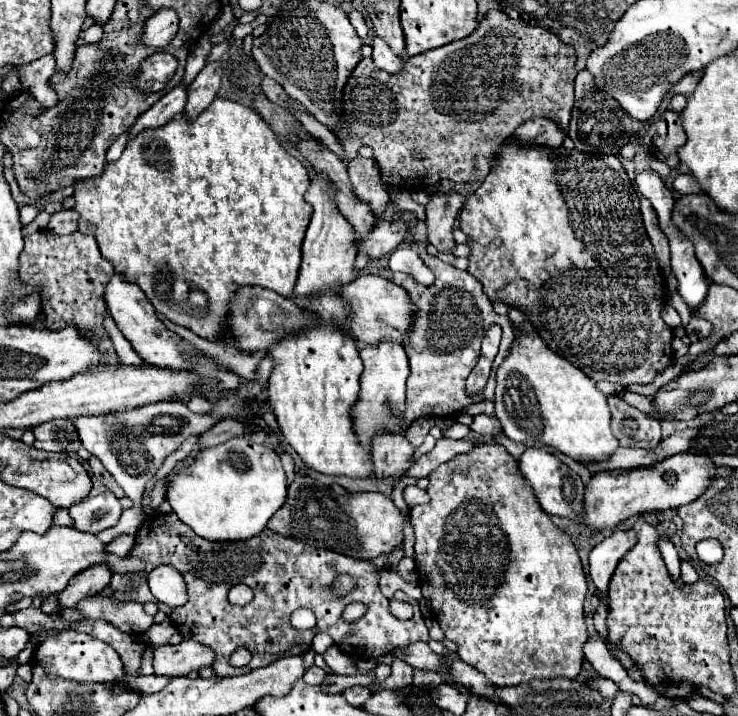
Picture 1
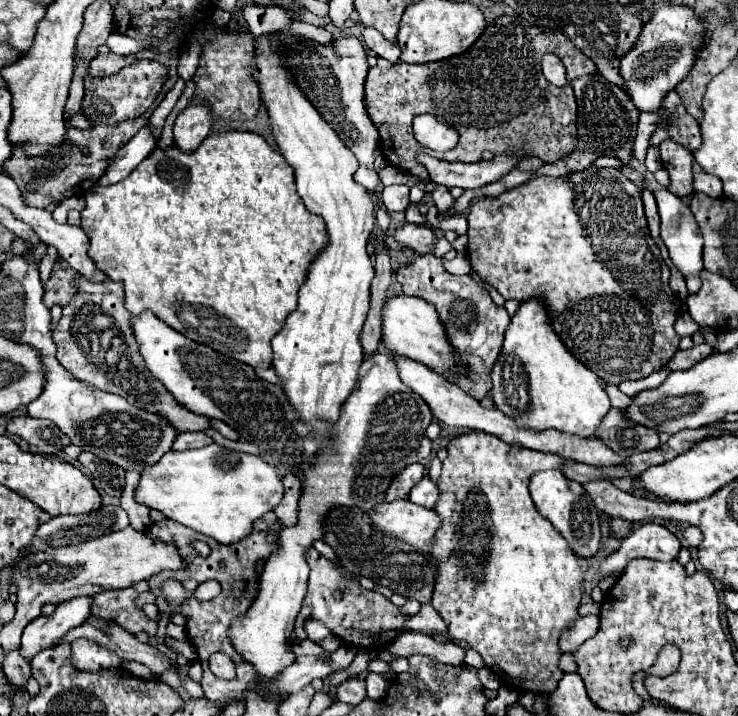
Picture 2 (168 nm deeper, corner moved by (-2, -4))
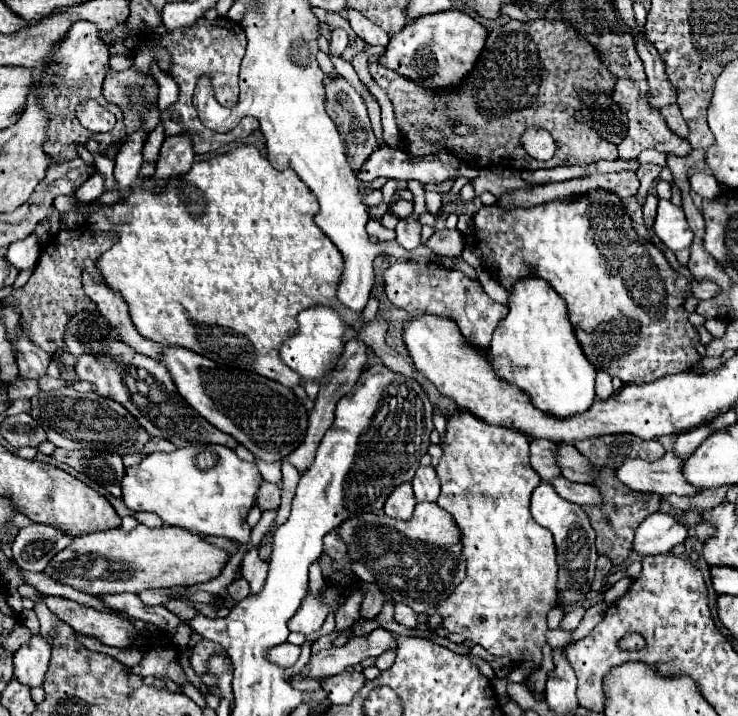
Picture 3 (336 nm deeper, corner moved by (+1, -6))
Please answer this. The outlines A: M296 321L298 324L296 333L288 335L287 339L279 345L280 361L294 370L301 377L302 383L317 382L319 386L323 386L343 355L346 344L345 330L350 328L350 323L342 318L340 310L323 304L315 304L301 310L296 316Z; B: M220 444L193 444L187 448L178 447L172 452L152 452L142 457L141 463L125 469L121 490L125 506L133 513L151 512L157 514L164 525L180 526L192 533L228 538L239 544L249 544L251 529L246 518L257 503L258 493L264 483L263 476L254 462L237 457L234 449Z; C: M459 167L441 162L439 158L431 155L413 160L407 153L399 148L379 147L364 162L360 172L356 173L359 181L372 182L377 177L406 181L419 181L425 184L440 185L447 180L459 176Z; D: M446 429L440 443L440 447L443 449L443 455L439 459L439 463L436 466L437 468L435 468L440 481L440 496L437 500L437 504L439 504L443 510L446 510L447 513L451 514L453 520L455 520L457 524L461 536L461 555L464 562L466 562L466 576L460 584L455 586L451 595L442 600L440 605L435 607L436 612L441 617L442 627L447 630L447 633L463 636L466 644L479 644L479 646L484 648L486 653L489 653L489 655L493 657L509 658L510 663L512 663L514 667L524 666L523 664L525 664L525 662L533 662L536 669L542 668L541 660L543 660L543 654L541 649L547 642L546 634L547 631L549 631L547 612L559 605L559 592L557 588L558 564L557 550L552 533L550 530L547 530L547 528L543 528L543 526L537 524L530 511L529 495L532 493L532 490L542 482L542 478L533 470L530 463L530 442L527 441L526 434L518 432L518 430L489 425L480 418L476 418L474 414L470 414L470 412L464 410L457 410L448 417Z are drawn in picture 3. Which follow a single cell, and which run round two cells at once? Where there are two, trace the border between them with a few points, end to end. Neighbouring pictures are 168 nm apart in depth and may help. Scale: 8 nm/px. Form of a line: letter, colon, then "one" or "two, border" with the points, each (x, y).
A: one
B: one
C: one
D: one

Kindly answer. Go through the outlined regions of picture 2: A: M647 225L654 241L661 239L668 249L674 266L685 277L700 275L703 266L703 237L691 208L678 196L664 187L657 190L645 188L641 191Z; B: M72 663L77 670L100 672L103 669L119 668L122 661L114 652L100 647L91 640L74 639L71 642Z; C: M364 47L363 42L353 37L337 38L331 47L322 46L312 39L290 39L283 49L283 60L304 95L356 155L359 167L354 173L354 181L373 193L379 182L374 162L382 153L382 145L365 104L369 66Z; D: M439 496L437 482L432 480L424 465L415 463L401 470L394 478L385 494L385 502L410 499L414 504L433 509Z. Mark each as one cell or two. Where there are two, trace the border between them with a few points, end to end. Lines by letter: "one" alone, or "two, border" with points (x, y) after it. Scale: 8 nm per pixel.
A: two, border (653, 190), (660, 220), (659, 235), (661, 238)
B: one
C: one
D: two, border (426, 470), (409, 491), (409, 498)

